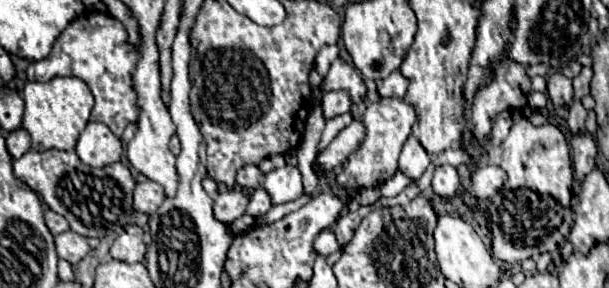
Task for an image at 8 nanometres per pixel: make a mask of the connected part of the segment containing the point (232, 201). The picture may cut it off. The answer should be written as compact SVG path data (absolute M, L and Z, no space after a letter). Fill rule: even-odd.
M241 188L223 190L213 200L213 214L219 222L231 224L233 220L237 220L239 216L245 214L247 200L249 200L249 196Z

